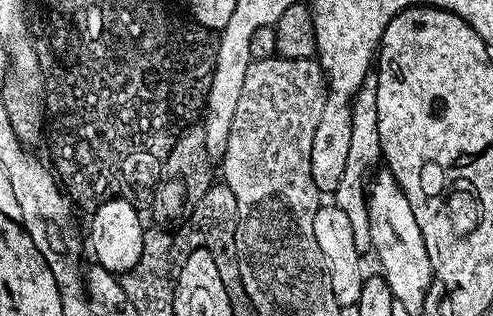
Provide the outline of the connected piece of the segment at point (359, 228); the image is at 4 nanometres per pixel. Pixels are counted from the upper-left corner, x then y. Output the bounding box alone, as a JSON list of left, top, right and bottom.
[332,81,382,249]

